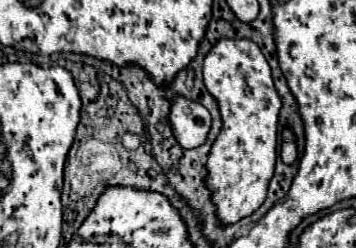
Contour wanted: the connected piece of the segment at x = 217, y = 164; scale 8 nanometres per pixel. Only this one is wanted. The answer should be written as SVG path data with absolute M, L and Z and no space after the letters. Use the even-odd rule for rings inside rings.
M220 39L204 59L204 85L218 101L222 115L222 129L206 163L206 189L210 189L218 223L228 227L252 215L266 199L276 165L278 113L282 103L270 67L258 45L250 39Z

